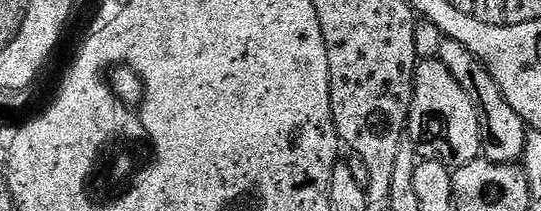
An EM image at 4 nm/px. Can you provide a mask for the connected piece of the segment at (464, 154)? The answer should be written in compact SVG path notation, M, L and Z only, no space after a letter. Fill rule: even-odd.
M424 59L416 66L406 133L422 146L423 152L428 152L425 154L429 158L443 161L449 167L465 165L481 156L478 111L470 95L462 91L454 75L438 59Z

